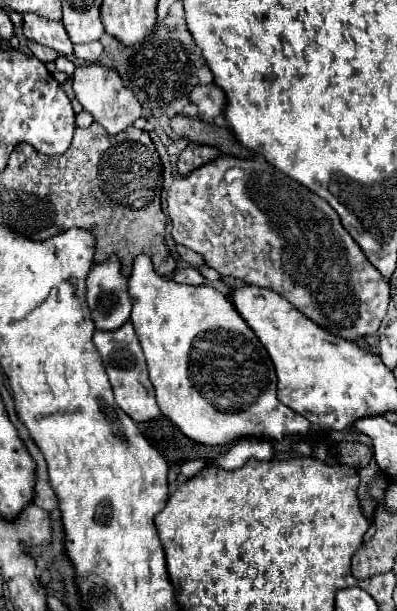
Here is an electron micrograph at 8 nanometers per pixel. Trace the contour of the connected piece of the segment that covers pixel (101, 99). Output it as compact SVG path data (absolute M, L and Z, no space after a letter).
M99 64L79 66L73 76L73 90L83 110L89 112L93 120L99 122L109 134L119 134L141 116L141 104L137 102L133 92L129 92L129 88L123 86L123 80L115 70L107 70L105 66L99 66Z

